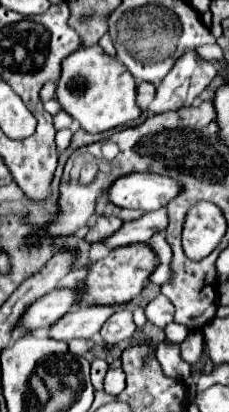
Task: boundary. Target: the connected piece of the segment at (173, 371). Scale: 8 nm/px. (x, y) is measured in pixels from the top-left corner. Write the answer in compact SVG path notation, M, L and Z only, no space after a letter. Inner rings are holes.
M159 343L157 347L157 361L163 369L163 373L167 377L173 377L173 379L179 379L179 381L185 381L189 377L189 365L183 363L183 359L179 357L179 349L177 345L167 345L167 343Z

